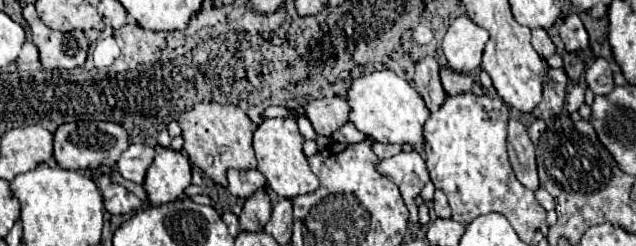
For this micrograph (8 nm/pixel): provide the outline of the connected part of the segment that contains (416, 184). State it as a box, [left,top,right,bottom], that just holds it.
[377,150,429,224]

